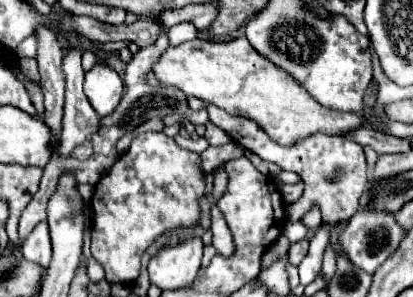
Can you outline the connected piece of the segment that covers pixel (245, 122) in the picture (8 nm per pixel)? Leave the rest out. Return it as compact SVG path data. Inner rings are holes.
M207 104L207 112L209 112L209 120L217 128L221 128L225 134L229 134L237 146L261 156L267 162L277 164L283 170L291 170L291 172L299 174L299 178L305 184L305 190L303 190L303 196L287 208L287 222L301 220L313 206L317 206L321 210L323 224L327 224L327 226L333 226L335 222L347 222L357 212L359 198L367 190L367 184L369 184L365 154L363 154L361 144L357 144L349 138L331 138L327 134L315 134L315 136L309 136L309 138L297 142L295 146L281 146L281 144L273 142L249 118L231 116L213 104Z

